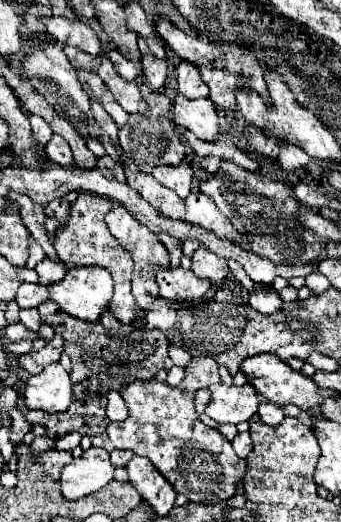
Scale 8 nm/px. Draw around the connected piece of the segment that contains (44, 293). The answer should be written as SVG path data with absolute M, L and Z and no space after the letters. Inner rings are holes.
M24 284L18 288L16 302L20 308L38 308L48 300L48 290L42 284Z

